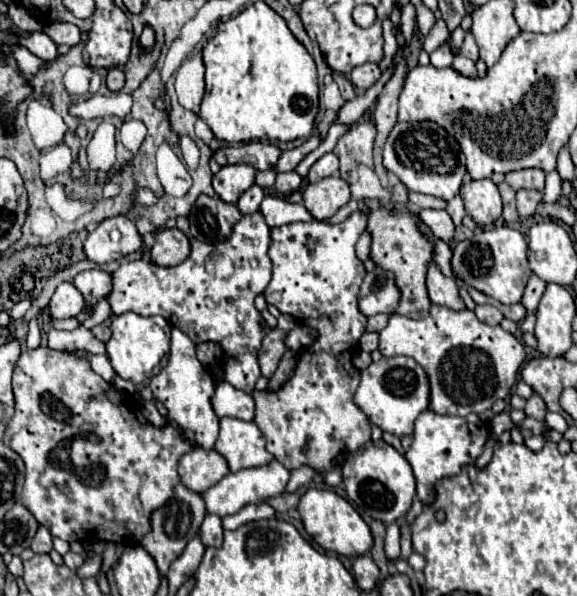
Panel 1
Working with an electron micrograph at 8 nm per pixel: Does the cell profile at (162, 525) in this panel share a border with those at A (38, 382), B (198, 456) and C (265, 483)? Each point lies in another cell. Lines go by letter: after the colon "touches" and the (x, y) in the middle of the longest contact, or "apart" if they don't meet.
A: touches (157, 509)
B: touches (190, 488)
C: touches (204, 503)

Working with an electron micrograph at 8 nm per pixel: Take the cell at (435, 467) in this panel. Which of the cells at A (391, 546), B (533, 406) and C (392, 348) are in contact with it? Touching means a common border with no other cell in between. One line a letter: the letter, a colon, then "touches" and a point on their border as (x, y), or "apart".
A: apart
B: apart
C: touches (452, 414)

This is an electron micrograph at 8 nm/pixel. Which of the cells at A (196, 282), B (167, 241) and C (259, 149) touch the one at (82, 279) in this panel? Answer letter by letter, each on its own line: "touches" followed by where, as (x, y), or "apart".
A: touches (111, 285)
B: apart
C: apart

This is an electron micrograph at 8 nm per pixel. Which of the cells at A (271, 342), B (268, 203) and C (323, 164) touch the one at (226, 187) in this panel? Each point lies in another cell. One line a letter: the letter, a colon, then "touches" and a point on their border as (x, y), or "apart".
A: apart
B: apart
C: apart

